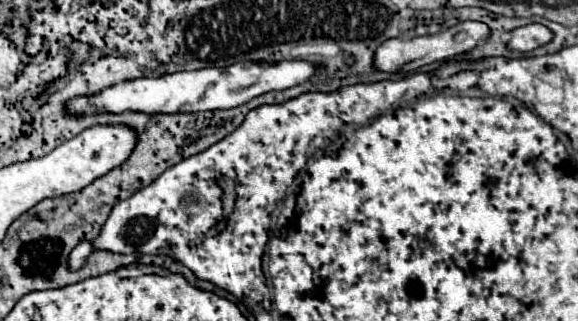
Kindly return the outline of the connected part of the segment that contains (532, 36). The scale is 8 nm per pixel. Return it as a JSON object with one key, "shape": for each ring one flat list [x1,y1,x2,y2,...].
{"shape":[[528,24,528,26,512,30,508,48,520,50,520,52,530,52,530,50,536,50,538,46,548,44,552,38,554,38,552,30,546,28,544,24]]}

